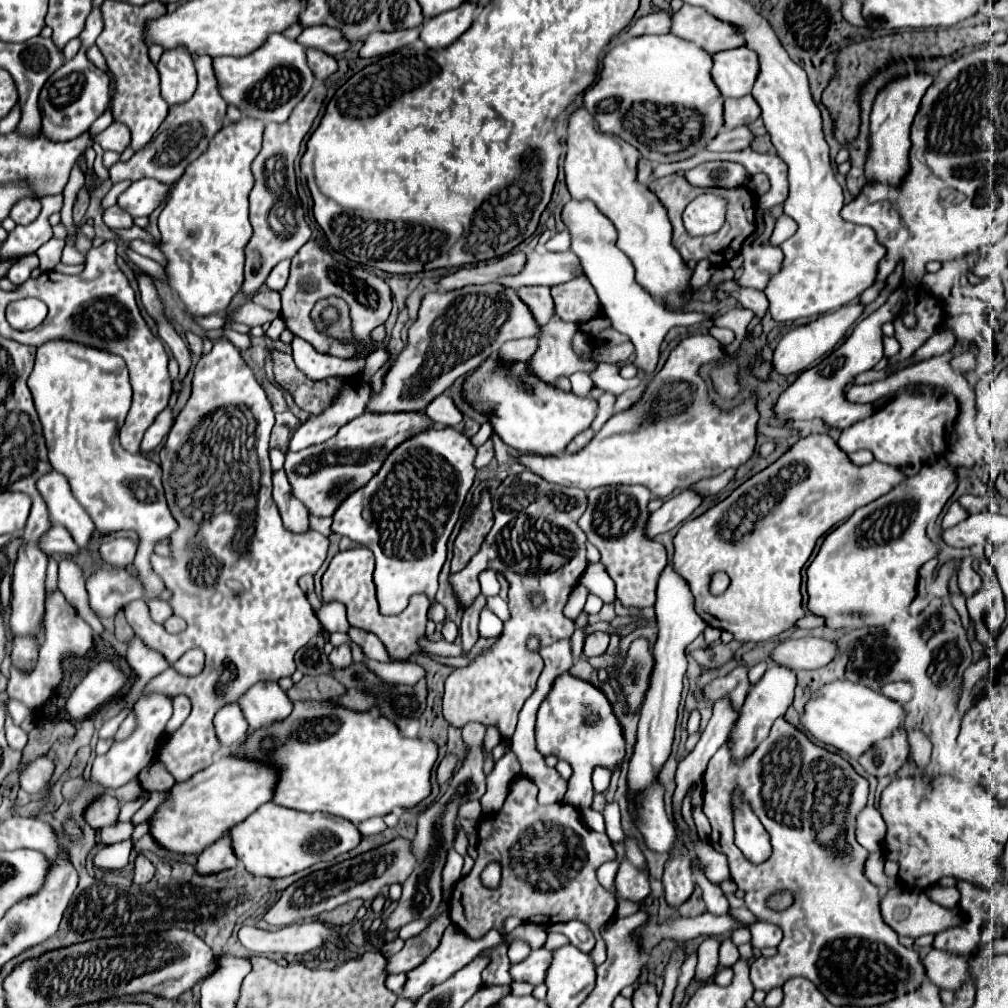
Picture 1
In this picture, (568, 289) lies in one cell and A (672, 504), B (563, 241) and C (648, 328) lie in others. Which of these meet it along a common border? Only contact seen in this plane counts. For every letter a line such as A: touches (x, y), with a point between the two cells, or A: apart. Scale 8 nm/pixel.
A: apart
B: apart
C: touches (596, 293)

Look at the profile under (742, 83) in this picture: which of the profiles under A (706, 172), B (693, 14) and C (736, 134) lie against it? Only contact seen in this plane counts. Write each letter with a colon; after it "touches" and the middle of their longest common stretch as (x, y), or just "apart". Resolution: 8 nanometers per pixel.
A: apart
B: touches (728, 49)
C: apart

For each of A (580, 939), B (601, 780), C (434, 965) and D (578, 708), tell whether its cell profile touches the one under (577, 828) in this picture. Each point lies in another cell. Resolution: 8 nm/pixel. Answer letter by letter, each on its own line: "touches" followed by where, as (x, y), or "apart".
A: touches (580, 922)
B: apart
C: touches (481, 936)
D: touches (570, 806)

